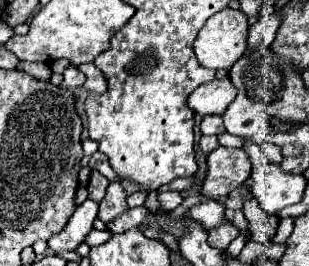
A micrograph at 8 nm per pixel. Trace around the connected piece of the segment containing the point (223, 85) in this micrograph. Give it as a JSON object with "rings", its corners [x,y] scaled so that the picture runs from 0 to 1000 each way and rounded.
{"rings":[[[689,297],[676,312],[644,320],[612,365],[605,402],[644,432],[722,432],[741,387],[761,372],[761,327],[741,297]]]}

